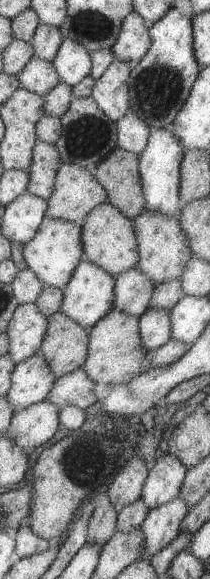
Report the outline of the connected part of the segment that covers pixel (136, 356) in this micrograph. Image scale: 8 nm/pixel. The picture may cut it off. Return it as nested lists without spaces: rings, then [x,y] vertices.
[[[114,308],[90,329],[89,355],[83,368],[96,383],[106,386],[130,384],[151,369],[146,366],[150,352],[146,345],[143,346],[140,321],[141,317]]]

